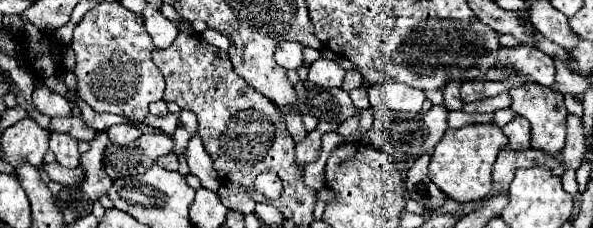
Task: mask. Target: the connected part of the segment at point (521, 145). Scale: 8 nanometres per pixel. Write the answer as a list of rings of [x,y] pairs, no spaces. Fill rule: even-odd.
[[[515,117],[511,123],[503,127],[503,133],[509,137],[507,149],[513,151],[525,151],[531,147],[531,127],[529,121],[523,117]]]

